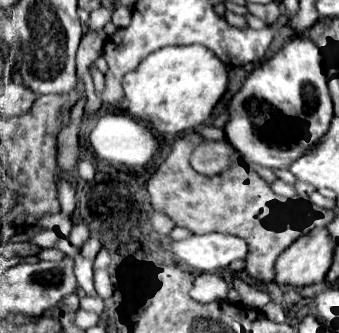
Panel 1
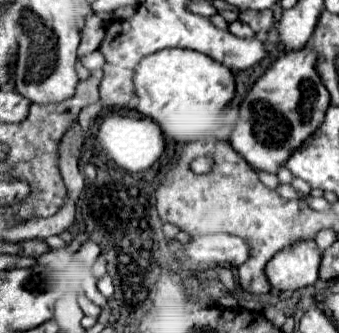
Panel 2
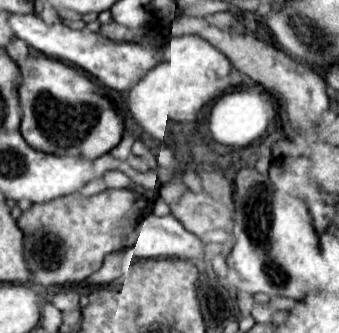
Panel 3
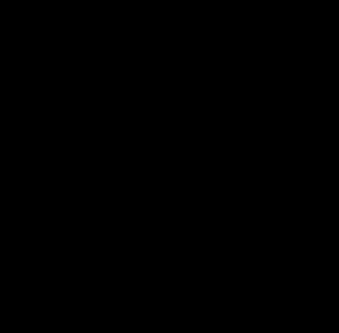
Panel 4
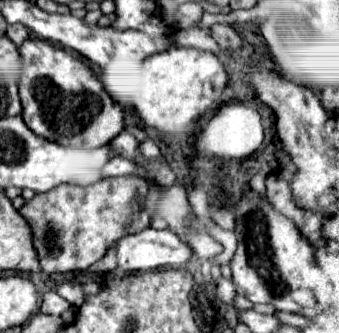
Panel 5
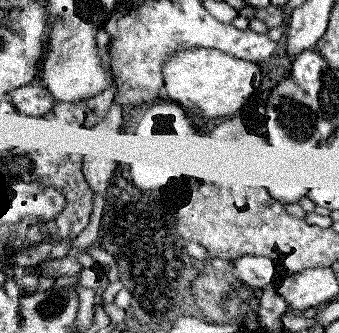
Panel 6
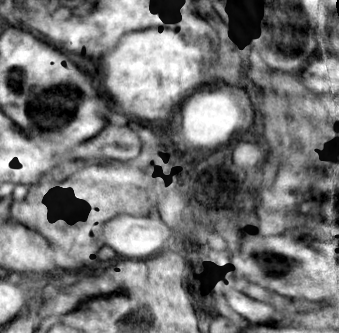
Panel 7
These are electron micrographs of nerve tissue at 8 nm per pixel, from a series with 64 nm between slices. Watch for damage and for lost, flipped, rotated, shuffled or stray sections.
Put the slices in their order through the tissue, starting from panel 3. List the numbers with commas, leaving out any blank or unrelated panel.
3, 5, 7, 1, 2, 6

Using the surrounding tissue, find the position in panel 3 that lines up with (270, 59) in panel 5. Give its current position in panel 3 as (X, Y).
(273, 46)

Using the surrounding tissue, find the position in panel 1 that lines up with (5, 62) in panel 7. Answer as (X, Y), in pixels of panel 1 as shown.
(313, 76)

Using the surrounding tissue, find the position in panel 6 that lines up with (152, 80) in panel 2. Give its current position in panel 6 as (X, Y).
(176, 68)

